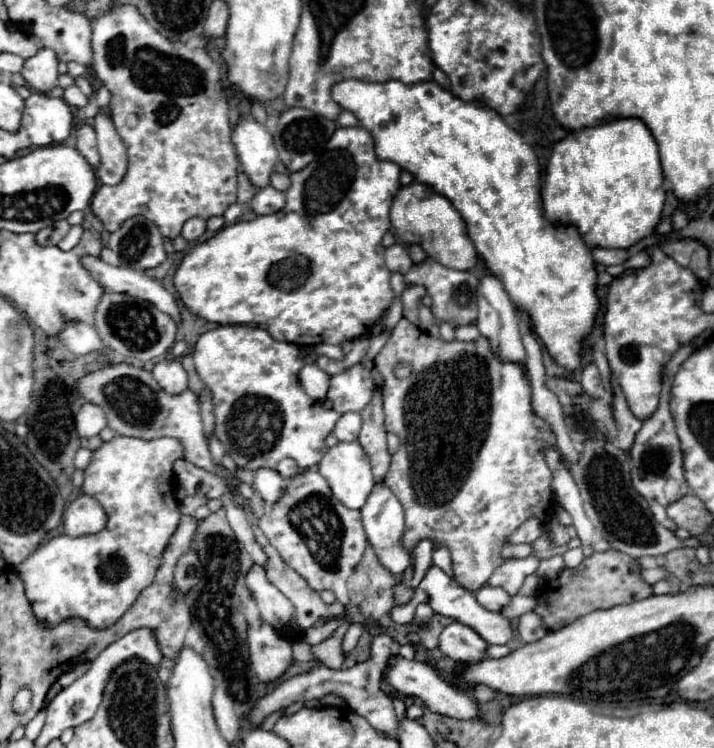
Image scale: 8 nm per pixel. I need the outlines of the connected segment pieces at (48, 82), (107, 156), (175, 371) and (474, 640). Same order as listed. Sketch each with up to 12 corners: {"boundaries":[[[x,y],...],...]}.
{"boundaries":[[[41,48],[21,74],[31,88],[49,92],[57,84],[57,54]],[[99,112],[93,128],[101,184],[117,184],[127,172],[127,150],[109,114]],[[161,360],[153,378],[167,394],[187,390],[187,372],[177,360]],[[461,622],[449,624],[439,650],[463,664],[487,658],[487,642]]]}

